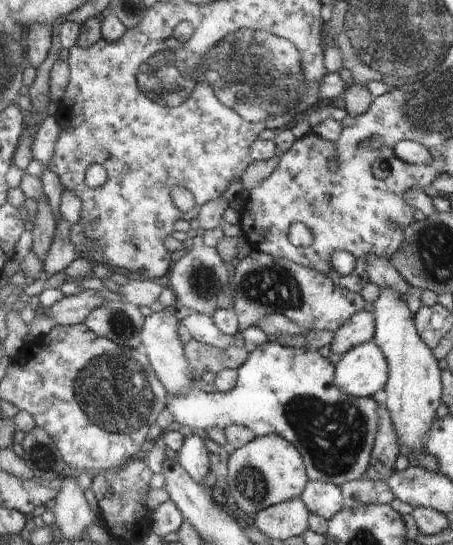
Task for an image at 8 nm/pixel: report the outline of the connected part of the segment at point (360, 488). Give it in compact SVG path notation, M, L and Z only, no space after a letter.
M365 476L340 486L342 509L357 509L368 505L389 505L394 496L385 481L371 481Z

